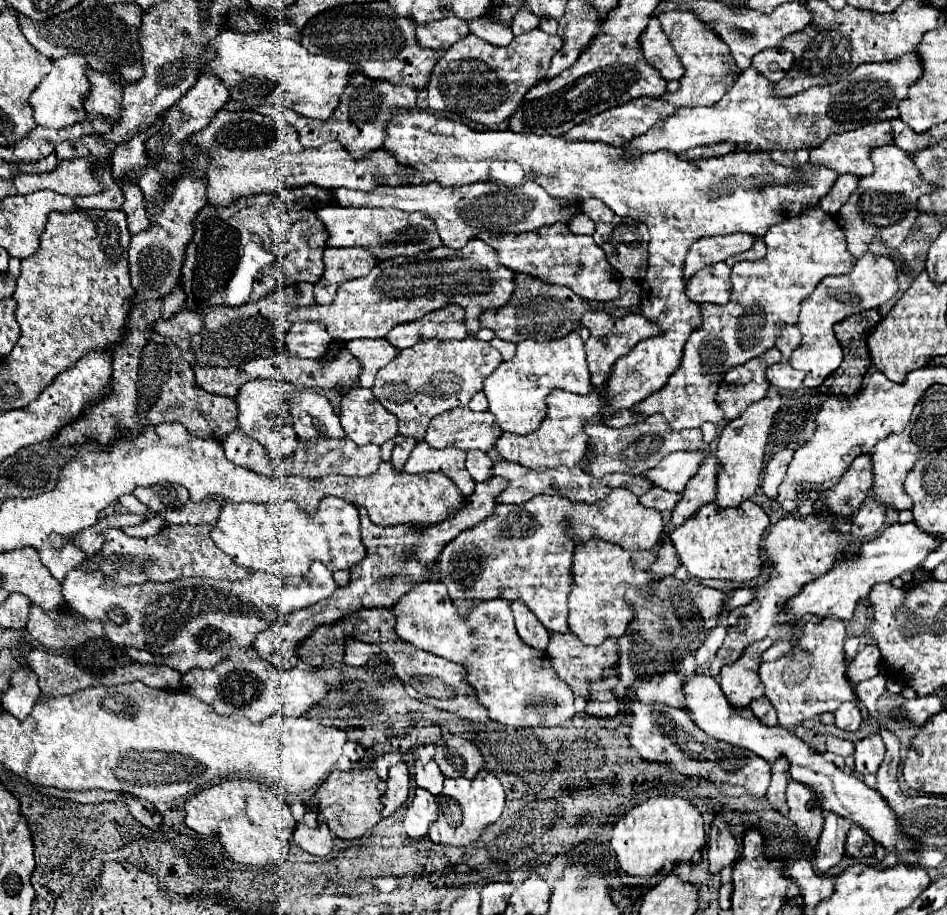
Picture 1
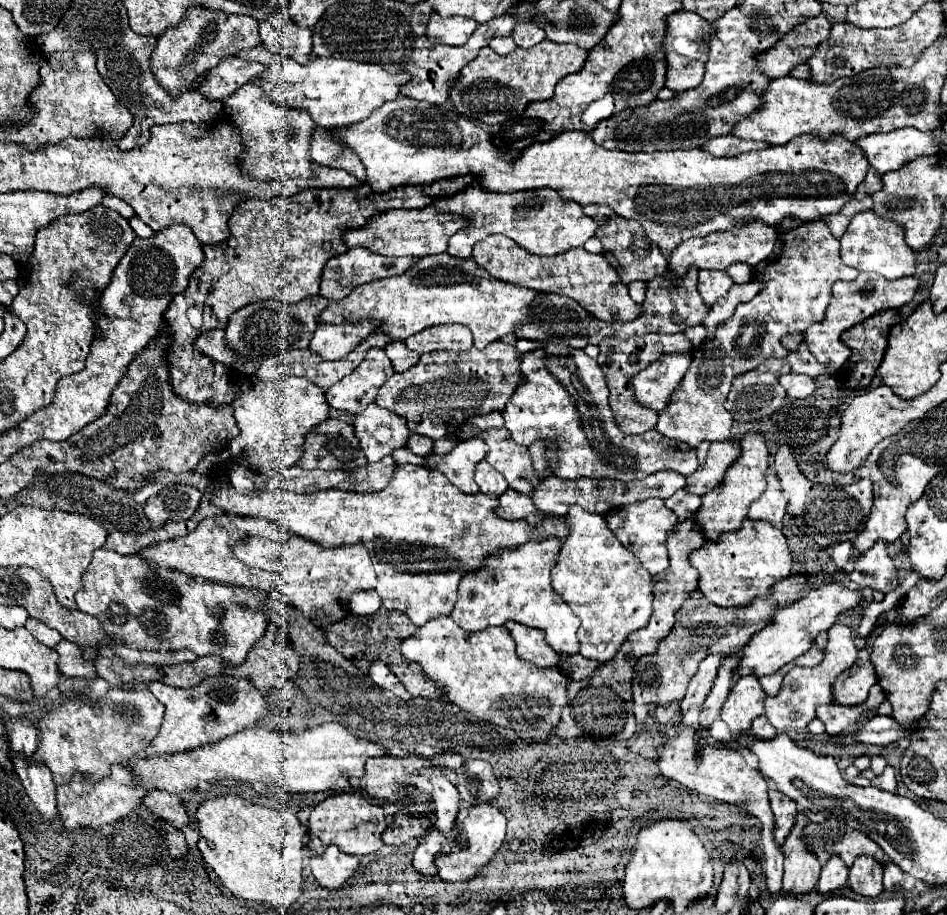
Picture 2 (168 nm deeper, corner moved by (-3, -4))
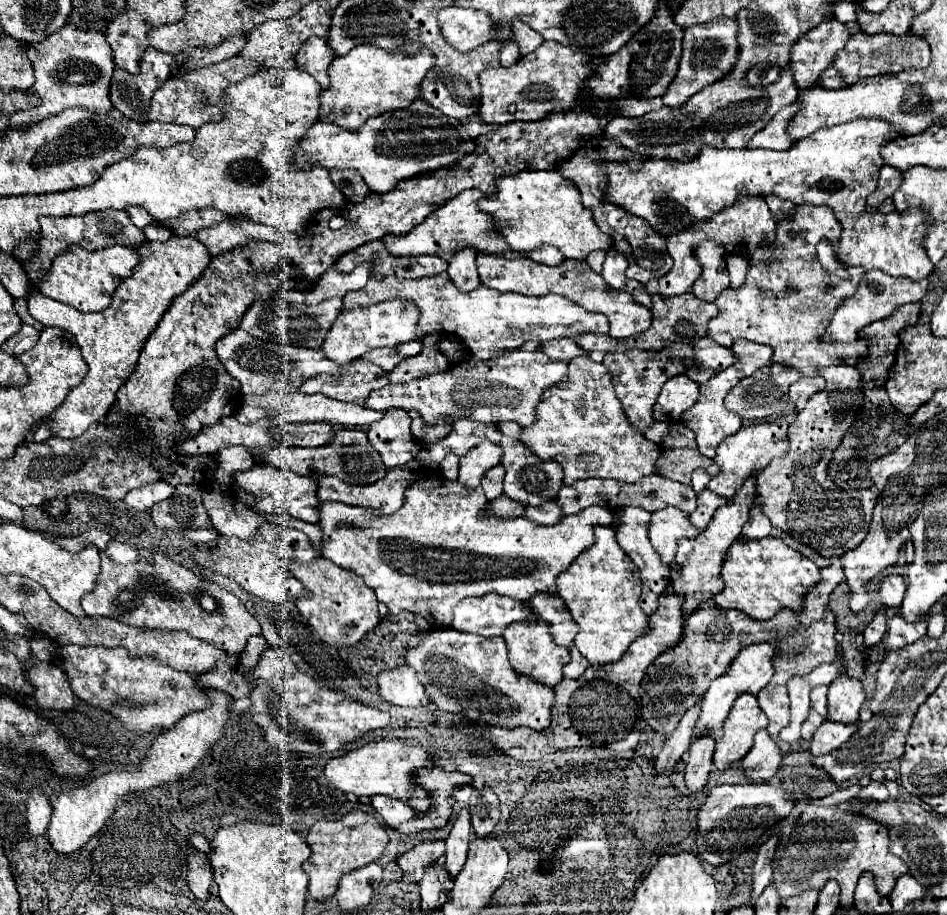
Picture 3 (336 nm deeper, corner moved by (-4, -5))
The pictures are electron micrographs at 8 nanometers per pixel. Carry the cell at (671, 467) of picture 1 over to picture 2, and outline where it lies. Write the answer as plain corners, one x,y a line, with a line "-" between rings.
737,439
711,443
705,467
699,467
693,475
687,477
689,485
685,491
695,495
705,495
707,491
719,487
723,483
725,471
733,461
739,459
739,455
741,455
741,445

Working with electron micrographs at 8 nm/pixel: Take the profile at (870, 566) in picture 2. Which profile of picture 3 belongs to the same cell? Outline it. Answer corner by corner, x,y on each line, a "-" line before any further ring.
888,574
880,580
880,596
886,606
900,606
904,592
906,592
906,582
900,574

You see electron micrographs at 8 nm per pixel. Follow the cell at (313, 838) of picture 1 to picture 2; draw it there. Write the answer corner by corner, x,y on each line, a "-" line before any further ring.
329,847
323,857
311,855
311,869
317,883
323,889
341,889
351,883
351,879
361,869
361,859
341,853
335,847

